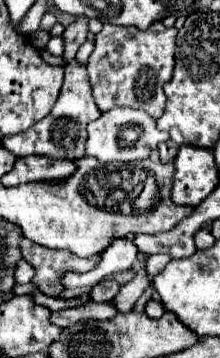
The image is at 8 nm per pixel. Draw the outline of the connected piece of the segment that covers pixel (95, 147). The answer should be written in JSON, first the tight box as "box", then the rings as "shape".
{"box":[86,108,166,162],"shape":[[[112,108],[104,112],[98,120],[88,126],[86,156],[94,156],[100,162],[134,162],[146,160],[156,146],[166,140],[166,136],[156,128],[156,120],[150,118],[144,110],[134,108]]]}

